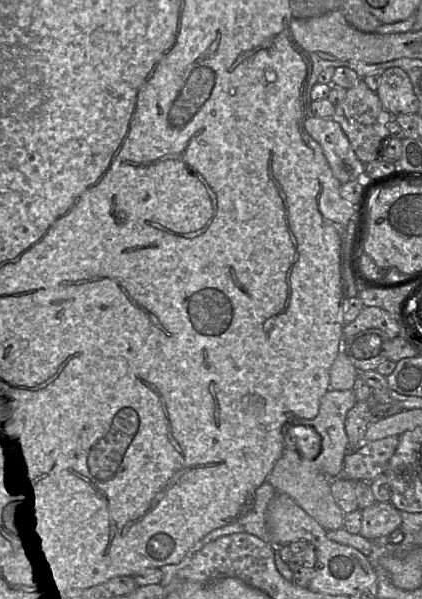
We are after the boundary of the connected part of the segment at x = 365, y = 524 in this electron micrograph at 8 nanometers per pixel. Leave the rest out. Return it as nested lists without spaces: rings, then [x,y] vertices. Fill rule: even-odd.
[[[375,502],[361,510],[362,527],[360,535],[369,540],[389,536],[402,522],[401,511],[391,502]]]

